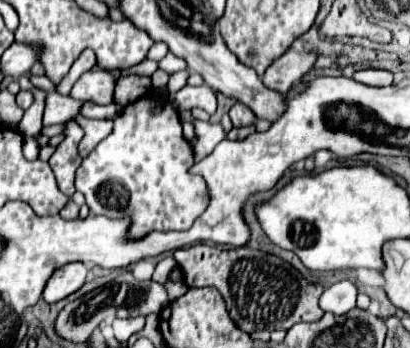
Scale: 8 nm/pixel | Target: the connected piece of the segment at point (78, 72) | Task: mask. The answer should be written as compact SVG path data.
M89 49L89 51L83 51L83 53L87 53L87 55L80 55L71 66L71 71L67 73L67 79L65 79L61 85L57 85L57 91L59 91L59 93L69 95L71 87L73 87L73 84L79 79L79 77L95 67L95 63L97 63L95 53L93 53L91 49Z

